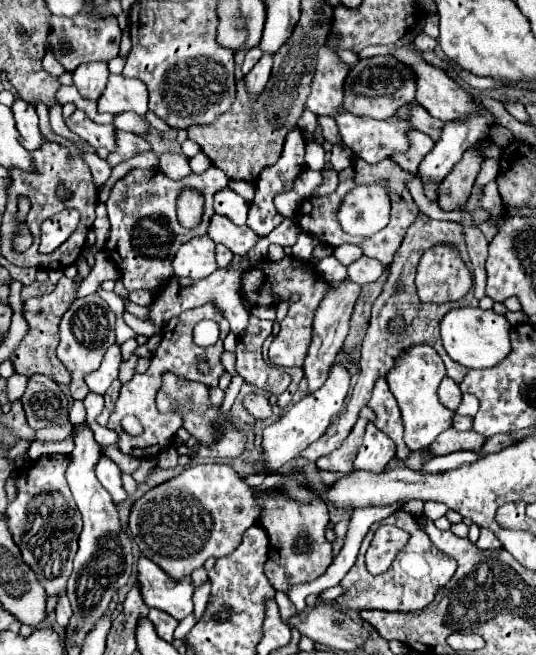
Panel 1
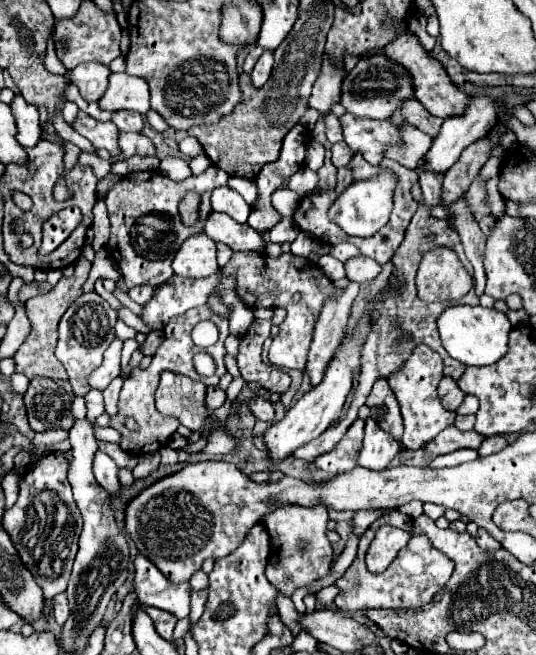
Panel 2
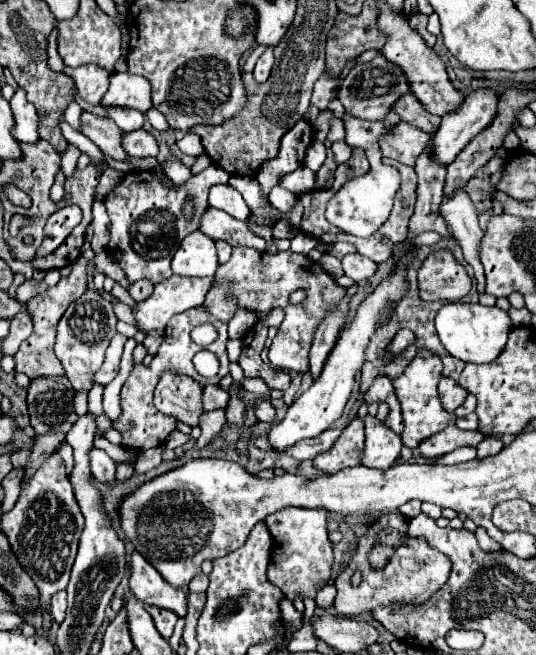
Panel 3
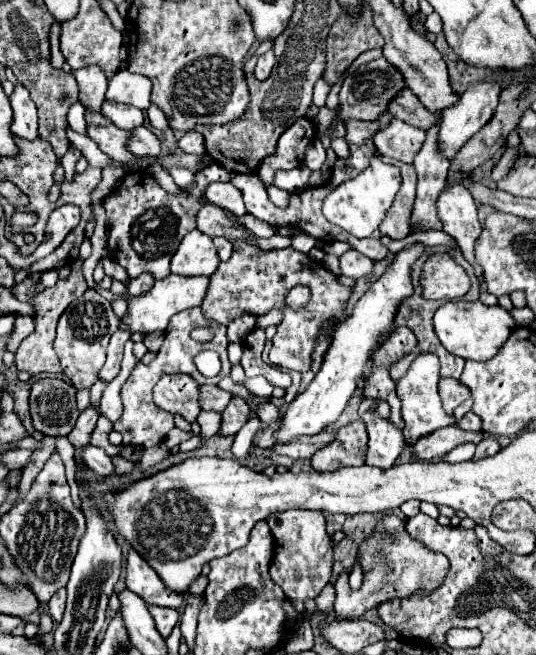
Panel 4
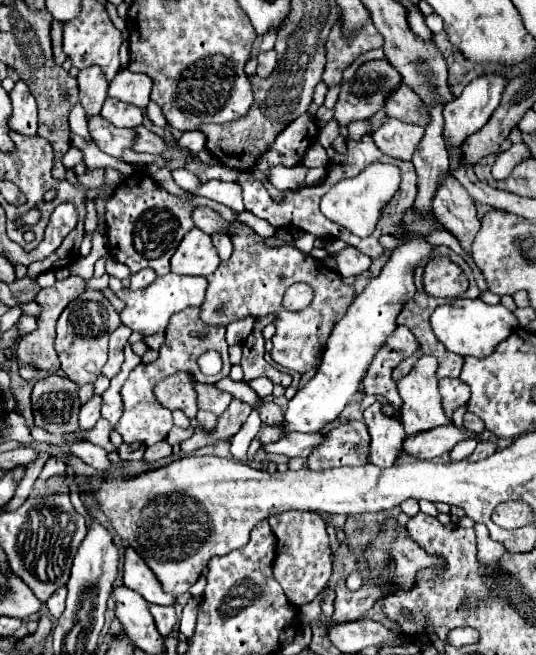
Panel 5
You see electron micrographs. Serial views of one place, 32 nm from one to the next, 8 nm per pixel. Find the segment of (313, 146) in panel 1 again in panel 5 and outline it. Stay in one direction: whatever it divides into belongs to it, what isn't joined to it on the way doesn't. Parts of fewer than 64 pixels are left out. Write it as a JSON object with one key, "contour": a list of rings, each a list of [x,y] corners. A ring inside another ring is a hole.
{"contour":[[[314,142],[314,144],[308,148],[308,152],[304,154],[304,164],[306,164],[308,168],[324,166],[326,162],[328,162],[328,156],[326,156],[326,152],[324,152],[324,148],[322,148],[320,142]]]}

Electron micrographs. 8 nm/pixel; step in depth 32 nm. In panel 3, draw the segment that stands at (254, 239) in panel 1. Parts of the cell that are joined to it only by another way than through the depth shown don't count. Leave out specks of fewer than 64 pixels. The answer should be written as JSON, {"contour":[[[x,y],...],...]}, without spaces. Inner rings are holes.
{"contour":[[[208,206],[200,220],[200,232],[214,240],[226,240],[232,246],[254,246],[256,250],[268,250],[268,240],[252,234],[248,226],[230,214]]]}

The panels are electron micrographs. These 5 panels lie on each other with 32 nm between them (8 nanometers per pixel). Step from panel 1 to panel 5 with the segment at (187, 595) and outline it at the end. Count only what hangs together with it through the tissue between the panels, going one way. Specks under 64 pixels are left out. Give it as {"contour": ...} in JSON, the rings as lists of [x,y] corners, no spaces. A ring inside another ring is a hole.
{"contour":[[[126,548],[124,552],[124,584],[132,590],[136,590],[140,596],[144,596],[150,604],[174,604],[176,600],[162,592],[160,582],[152,574],[152,570],[146,566],[146,562],[136,554],[134,548]]]}

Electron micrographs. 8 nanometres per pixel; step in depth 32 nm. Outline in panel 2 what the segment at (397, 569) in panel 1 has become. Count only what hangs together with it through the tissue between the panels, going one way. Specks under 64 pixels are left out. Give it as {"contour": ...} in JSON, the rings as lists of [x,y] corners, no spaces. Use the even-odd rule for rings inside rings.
{"contour":[[[392,510],[388,514],[382,516],[382,520],[376,520],[372,524],[372,528],[368,528],[368,532],[360,538],[360,544],[358,544],[358,554],[356,554],[356,560],[352,562],[352,568],[348,568],[348,572],[344,572],[344,576],[336,582],[336,586],[340,588],[340,594],[336,596],[334,604],[338,608],[338,612],[344,612],[344,614],[354,614],[354,612],[364,612],[364,610],[370,610],[370,608],[420,608],[424,606],[426,602],[432,600],[432,596],[444,588],[444,584],[448,582],[448,578],[452,576],[452,570],[454,570],[454,562],[446,556],[446,554],[440,554],[430,542],[426,536],[422,534],[414,534],[410,536],[408,540],[408,546],[404,546],[396,558],[392,560],[392,564],[382,572],[382,574],[372,574],[368,568],[366,568],[366,560],[364,560],[364,554],[368,552],[372,540],[374,540],[374,534],[380,526],[384,524],[392,524],[396,528],[402,528],[402,530],[410,530],[412,528],[412,518],[398,512],[398,510]]]}

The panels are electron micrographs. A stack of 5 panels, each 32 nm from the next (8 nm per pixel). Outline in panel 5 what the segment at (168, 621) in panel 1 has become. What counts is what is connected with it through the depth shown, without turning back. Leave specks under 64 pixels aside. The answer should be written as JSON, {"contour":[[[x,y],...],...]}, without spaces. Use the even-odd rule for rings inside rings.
{"contour":[[[150,606],[150,614],[154,616],[156,628],[162,636],[168,636],[176,624],[174,606]]]}

